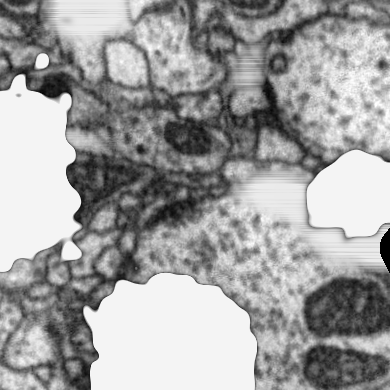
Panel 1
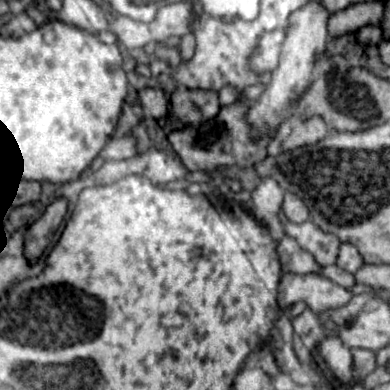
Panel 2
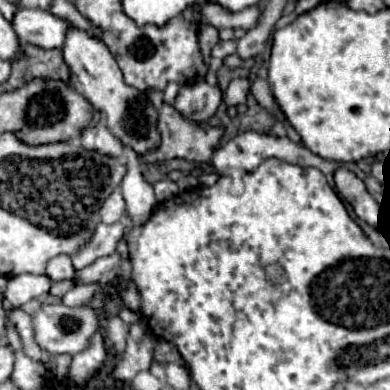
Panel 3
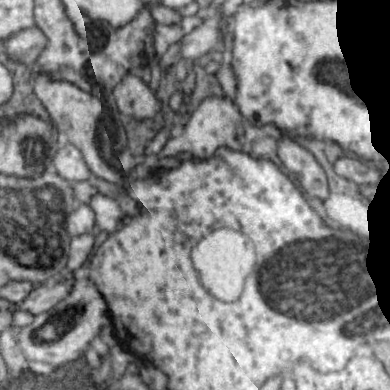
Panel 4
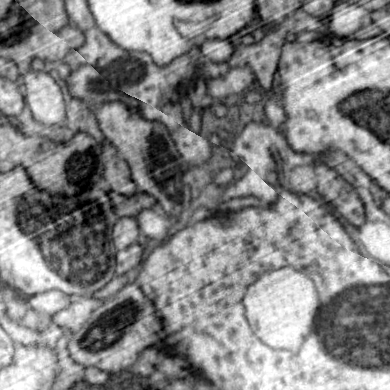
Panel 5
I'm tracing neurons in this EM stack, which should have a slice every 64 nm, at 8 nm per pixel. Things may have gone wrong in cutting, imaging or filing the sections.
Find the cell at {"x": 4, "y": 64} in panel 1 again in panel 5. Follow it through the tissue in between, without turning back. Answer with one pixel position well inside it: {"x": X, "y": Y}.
{"x": 12, "y": 104}

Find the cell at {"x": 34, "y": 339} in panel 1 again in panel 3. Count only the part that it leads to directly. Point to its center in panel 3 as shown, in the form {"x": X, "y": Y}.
{"x": 59, "y": 329}

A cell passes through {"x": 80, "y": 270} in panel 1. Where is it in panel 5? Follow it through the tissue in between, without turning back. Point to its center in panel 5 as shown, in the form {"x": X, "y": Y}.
{"x": 128, "y": 257}

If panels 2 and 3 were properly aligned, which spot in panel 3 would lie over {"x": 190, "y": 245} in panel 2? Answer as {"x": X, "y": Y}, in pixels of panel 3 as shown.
{"x": 220, "y": 234}

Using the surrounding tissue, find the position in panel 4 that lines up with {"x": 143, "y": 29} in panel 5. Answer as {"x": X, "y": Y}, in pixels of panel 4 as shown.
{"x": 99, "y": 0}

